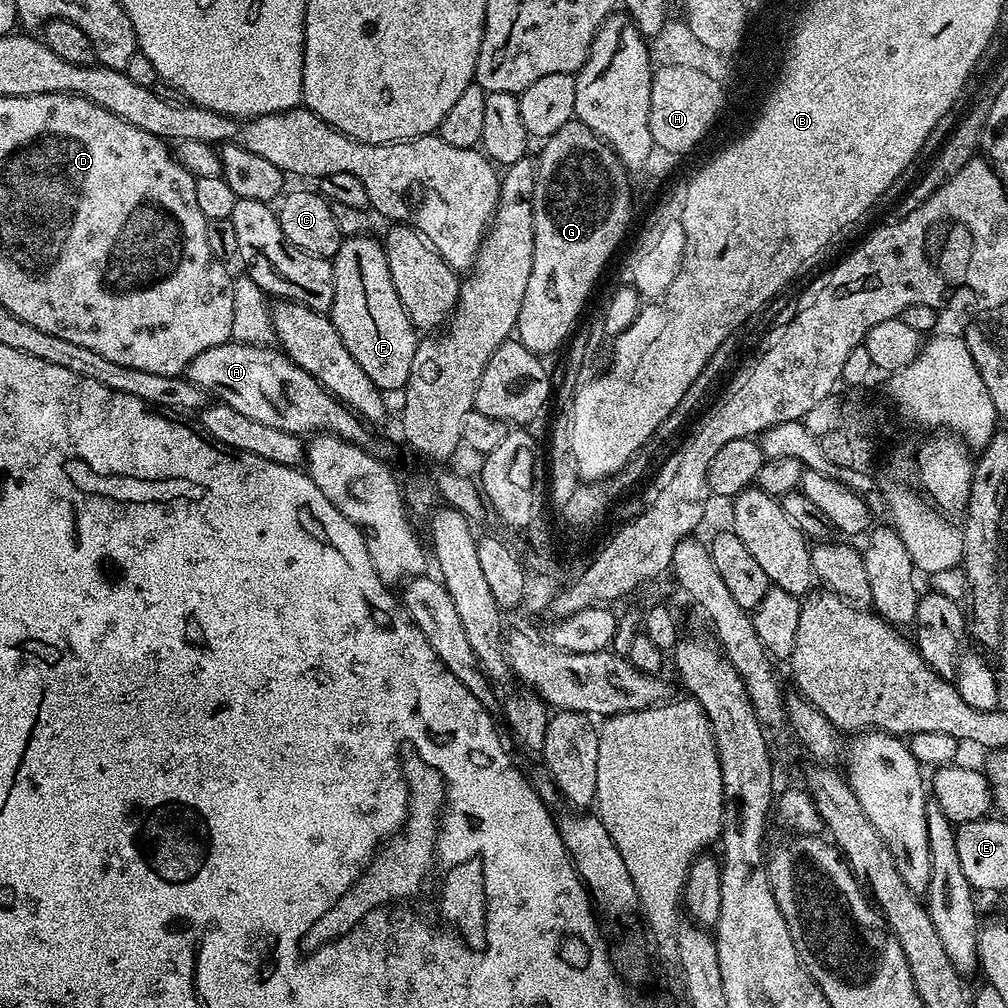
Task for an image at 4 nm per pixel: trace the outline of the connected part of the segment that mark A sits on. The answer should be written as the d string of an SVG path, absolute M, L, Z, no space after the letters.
M231 340L194 358L186 369L186 376L201 391L214 394L221 403L268 427L297 436L328 433L349 444L368 448L376 459L385 462L396 454L388 440L371 444L372 436L363 419L329 395L308 371L302 370L279 349Z

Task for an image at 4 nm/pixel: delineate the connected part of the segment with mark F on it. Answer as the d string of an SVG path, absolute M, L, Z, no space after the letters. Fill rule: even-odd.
M368 234L349 236L340 241L338 254L332 260L334 302L330 319L346 350L350 350L354 362L366 370L370 382L391 394L395 388L396 391L403 389L410 376L418 332L398 298L398 290L394 290L383 243L370 237Z

